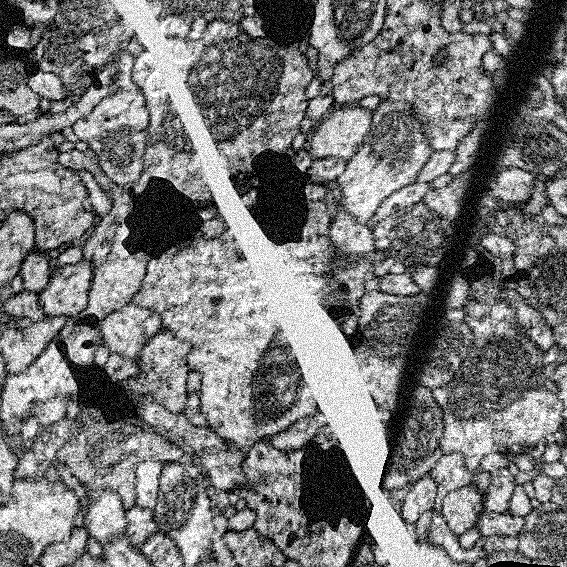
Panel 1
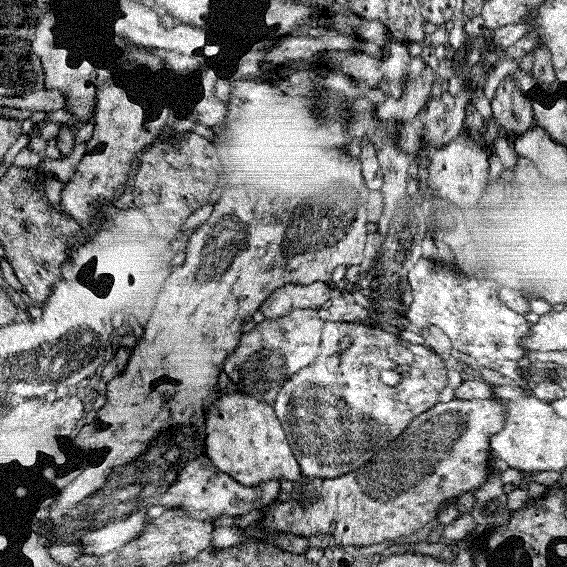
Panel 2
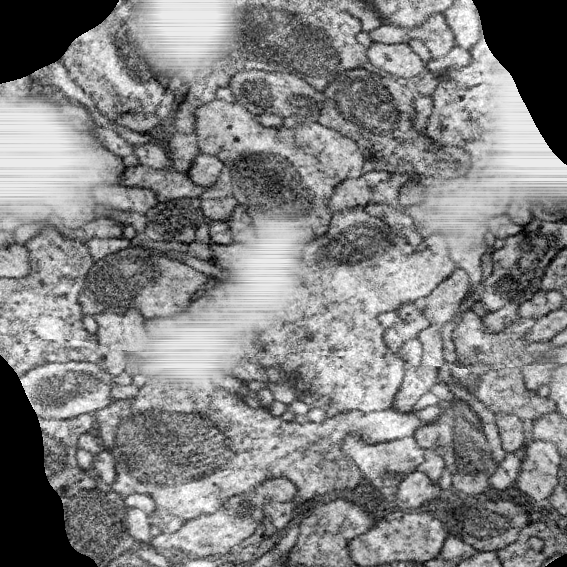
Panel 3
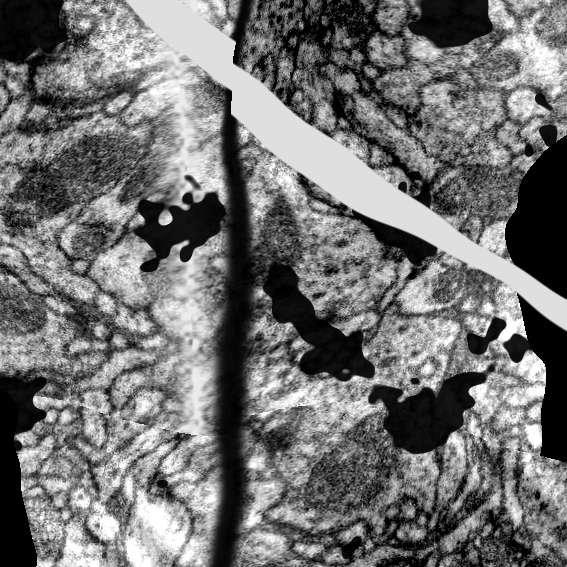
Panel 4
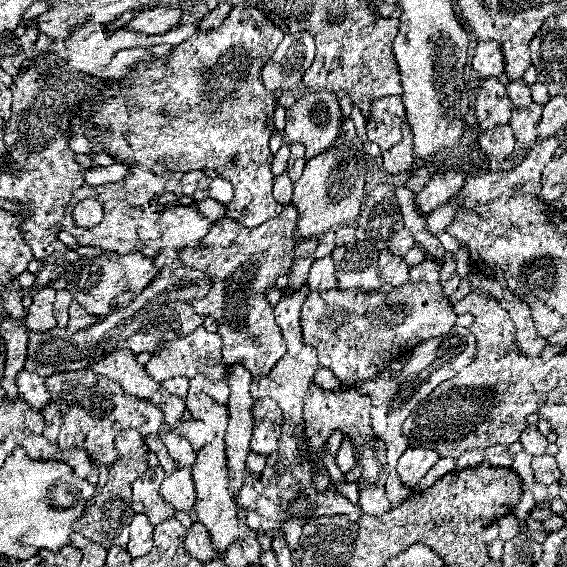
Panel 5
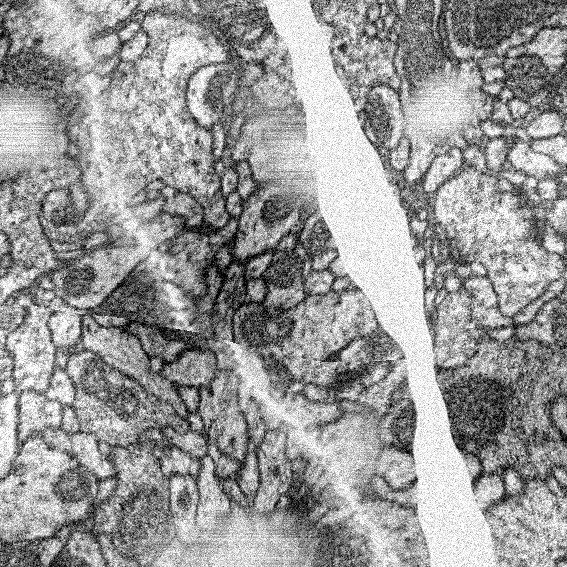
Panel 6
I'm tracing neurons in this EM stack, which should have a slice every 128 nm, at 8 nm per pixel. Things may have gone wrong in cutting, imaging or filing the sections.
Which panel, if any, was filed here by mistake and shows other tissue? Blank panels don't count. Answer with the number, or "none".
2

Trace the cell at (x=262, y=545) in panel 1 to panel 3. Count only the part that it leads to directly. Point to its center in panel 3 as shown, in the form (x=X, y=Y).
(x=520, y=210)

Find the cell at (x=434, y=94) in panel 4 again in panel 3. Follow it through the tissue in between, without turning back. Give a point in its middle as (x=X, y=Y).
(x=503, y=389)

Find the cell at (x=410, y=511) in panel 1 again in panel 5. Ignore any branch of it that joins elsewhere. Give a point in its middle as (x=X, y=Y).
(x=413, y=466)

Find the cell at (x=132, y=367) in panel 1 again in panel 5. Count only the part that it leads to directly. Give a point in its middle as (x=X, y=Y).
(x=179, y=386)

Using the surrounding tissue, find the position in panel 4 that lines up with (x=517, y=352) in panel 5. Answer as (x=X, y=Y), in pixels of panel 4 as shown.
(x=24, y=240)

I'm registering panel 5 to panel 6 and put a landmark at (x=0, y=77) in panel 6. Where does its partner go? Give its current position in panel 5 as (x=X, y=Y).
(x=17, y=83)

